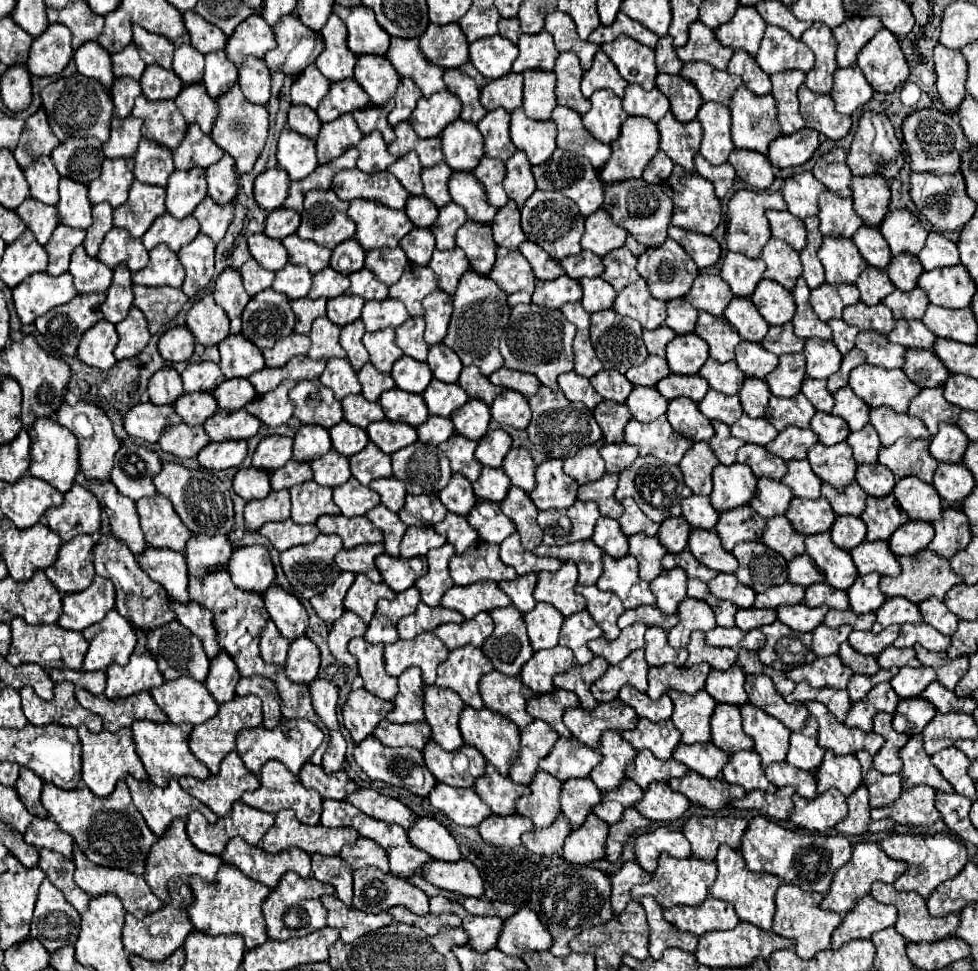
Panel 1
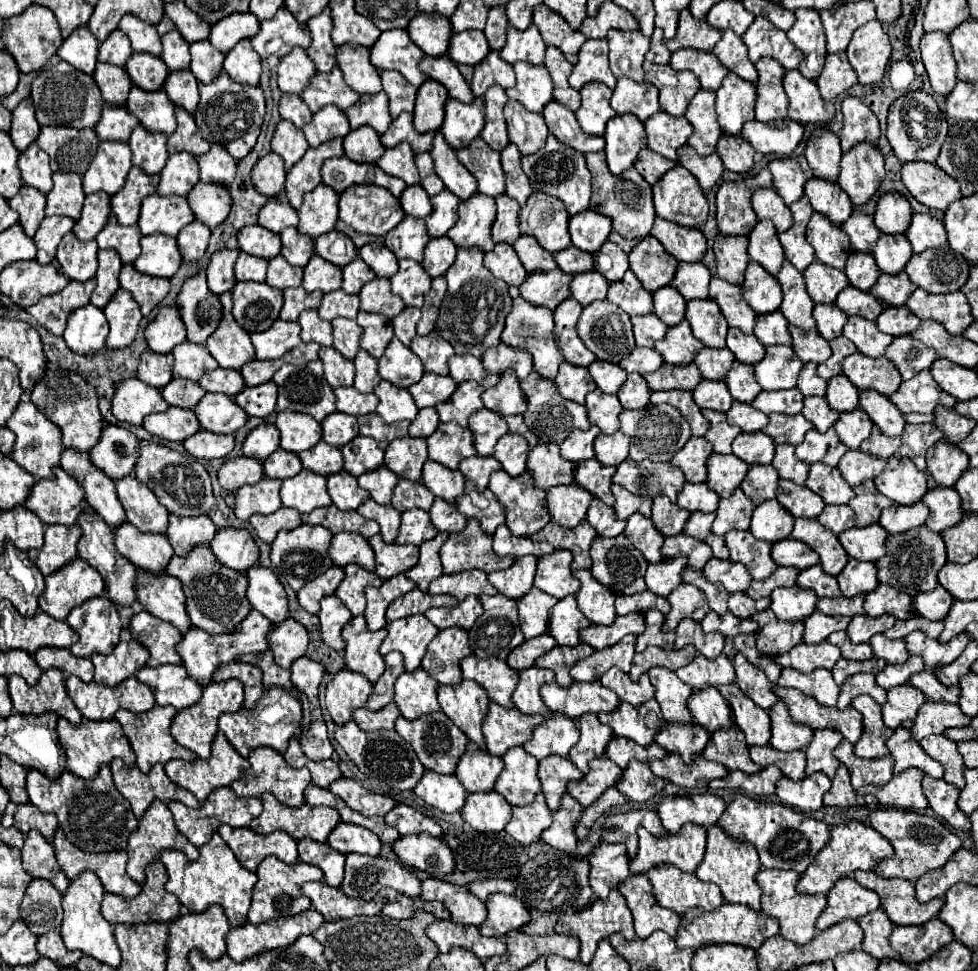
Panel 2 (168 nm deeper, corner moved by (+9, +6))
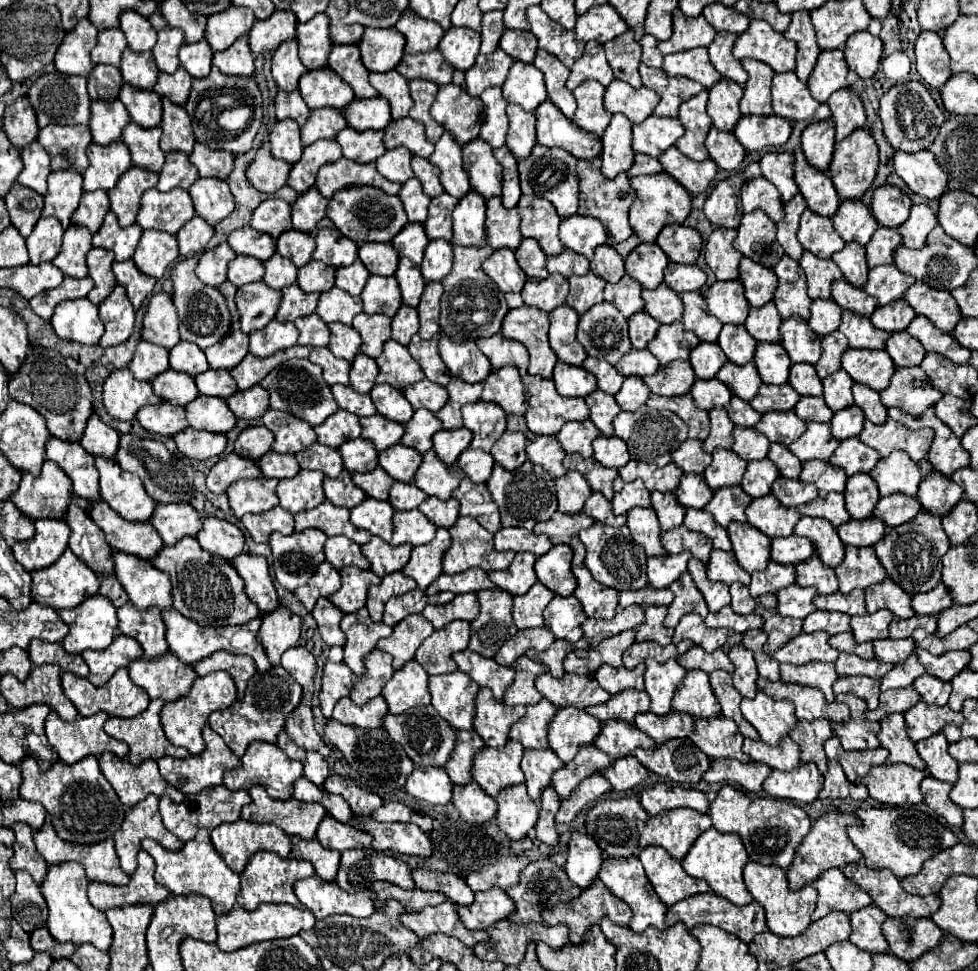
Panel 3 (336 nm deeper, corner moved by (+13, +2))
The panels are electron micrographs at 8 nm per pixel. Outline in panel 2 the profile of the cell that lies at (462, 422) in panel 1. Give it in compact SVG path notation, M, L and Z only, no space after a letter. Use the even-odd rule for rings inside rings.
M476 381L460 383L458 389L454 391L454 395L448 401L436 405L440 421L444 421L444 423L454 421L454 423L458 423L460 427L466 429L470 415L484 407L482 399L480 399L482 393L484 393L484 387Z

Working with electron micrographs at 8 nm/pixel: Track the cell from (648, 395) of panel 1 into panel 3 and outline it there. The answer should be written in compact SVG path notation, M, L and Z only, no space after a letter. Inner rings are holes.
M626 377L622 389L614 397L624 411L638 411L640 407L646 405L650 397L650 389L644 385L640 377Z

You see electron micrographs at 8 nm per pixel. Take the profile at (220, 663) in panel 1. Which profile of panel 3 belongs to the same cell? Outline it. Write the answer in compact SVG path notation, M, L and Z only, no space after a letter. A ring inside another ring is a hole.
M168 609L168 613L164 611L162 615L164 623L166 623L166 641L172 653L176 653L176 657L188 665L212 655L214 651L230 651L230 653L238 653L238 655L248 655L254 659L256 669L258 671L268 671L272 665L264 653L264 647L258 641L258 627L260 627L260 617L244 623L244 625L236 625L236 627L200 627L194 621L186 619L184 615L180 615L176 609Z

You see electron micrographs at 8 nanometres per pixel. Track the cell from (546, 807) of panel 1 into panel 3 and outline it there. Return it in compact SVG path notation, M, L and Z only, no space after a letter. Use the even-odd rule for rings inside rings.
M508 739L502 749L480 749L474 755L472 779L492 797L508 785L524 783L524 773L520 769L524 747L518 741Z

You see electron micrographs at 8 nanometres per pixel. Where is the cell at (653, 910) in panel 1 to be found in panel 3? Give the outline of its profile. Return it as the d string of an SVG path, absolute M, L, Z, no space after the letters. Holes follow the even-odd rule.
M606 857L602 861L602 867L598 871L598 879L622 901L626 901L632 909L632 919L630 919L630 929L636 933L642 933L646 927L656 927L656 929L664 929L664 915L668 911L668 907L660 901L660 897L656 895L656 891L652 889L652 883L648 881L644 867L640 865L638 857L626 857L626 859L612 859Z

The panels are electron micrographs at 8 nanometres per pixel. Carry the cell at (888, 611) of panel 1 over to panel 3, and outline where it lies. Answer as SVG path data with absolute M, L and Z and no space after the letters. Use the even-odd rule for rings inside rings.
M884 579L878 585L872 585L866 589L866 609L874 613L876 609L888 609L898 619L910 619L916 613L910 605L910 595L902 591L892 579Z

